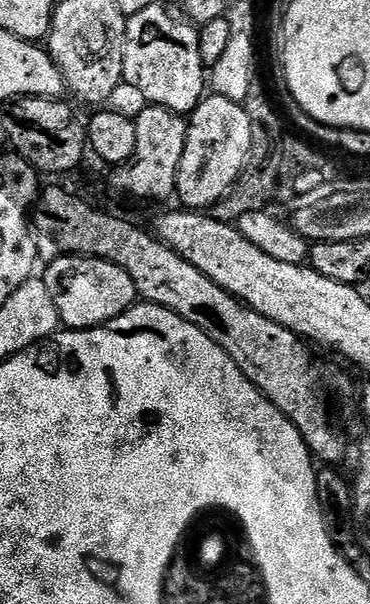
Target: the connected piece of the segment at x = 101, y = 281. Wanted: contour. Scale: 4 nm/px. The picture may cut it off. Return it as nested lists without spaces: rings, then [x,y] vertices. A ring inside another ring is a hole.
[[[68,255],[44,269],[45,284],[55,300],[55,309],[59,309],[62,324],[68,330],[86,331],[89,327],[101,327],[138,302],[139,296],[131,277],[114,263]]]

